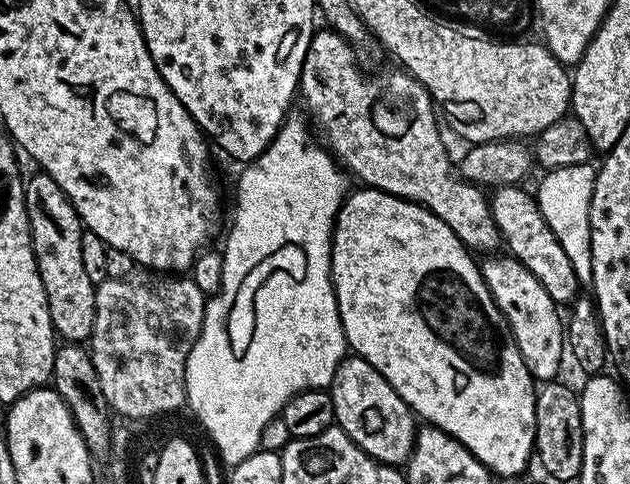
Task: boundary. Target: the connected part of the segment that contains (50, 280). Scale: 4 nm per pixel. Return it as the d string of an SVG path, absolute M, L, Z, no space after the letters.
M36 173L24 185L24 204L30 225L32 252L36 268L42 277L42 289L50 309L52 330L61 340L83 344L91 340L96 316L96 283L84 264L84 235L86 228L74 205L62 193L58 181Z

